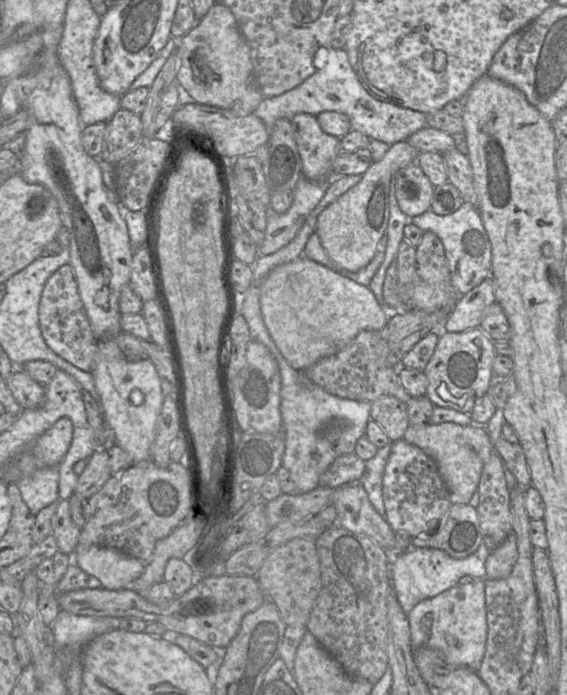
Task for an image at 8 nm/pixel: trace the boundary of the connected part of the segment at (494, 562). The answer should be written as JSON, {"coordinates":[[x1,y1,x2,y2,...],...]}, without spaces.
{"coordinates":[[513,532,485,560,486,577,502,579,507,577,517,560,517,539]]}

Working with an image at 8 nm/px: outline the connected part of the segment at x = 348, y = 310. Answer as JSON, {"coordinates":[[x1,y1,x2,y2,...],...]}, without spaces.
{"coordinates":[[303,255,275,267,263,279,260,310,271,339,299,372,339,352,361,331,380,331,389,317,368,287]]}

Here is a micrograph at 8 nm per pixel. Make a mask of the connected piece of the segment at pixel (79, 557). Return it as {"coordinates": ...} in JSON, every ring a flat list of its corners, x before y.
{"coordinates":[[77,545,73,553,68,554,71,561,86,573,96,577,108,590,119,590,129,587,144,570,144,562,138,558,130,556,124,552,105,546,97,545]]}

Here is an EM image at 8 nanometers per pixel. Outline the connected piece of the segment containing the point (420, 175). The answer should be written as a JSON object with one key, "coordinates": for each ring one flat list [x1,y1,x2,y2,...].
{"coordinates":[[411,163,395,174,395,195,401,211,408,217,430,210,434,186,417,163]]}

